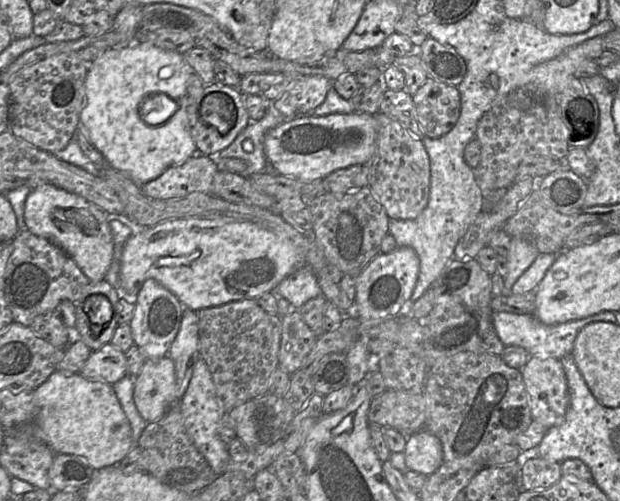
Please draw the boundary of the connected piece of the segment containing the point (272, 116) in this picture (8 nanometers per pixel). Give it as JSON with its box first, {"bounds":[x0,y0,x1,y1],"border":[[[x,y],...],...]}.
{"bounds":[217,102,286,177],"border":[[[271,102],[266,115],[259,121],[250,122],[233,143],[217,155],[218,158],[245,160],[248,168],[244,173],[240,173],[244,177],[259,172],[279,174],[266,157],[264,143],[267,133],[285,121],[286,118]]]}

